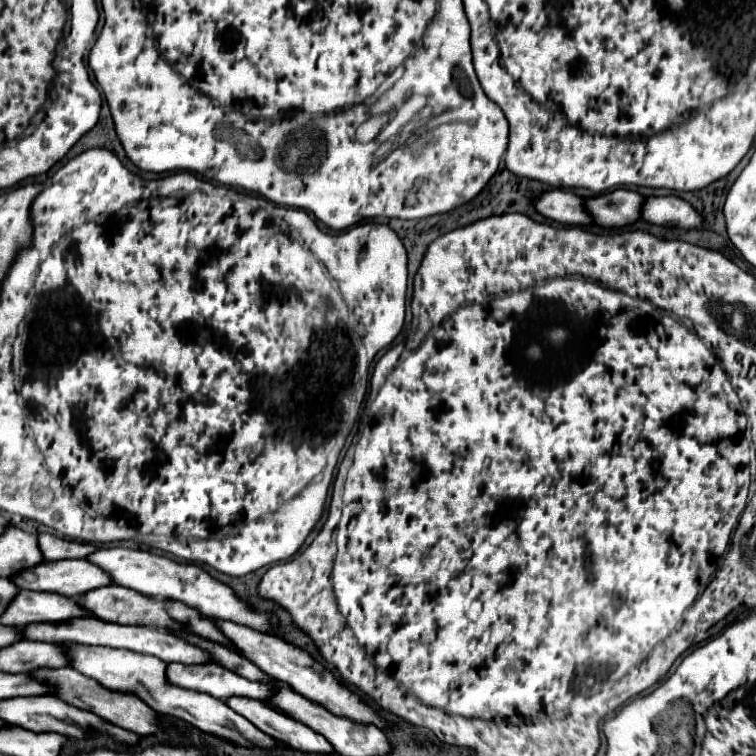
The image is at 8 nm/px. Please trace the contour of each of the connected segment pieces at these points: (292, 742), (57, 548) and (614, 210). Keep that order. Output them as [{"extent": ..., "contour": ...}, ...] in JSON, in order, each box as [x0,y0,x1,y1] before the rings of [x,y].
[{"extent":[225,697,335,755],"contour":[[[231,697],[225,699],[225,703],[249,719],[255,727],[259,727],[263,733],[289,743],[289,747],[297,751],[307,751],[307,753],[321,753],[321,755],[333,755],[335,749],[325,741],[323,735],[317,735],[311,727],[305,727],[303,723],[297,723],[289,719],[287,715],[279,715],[277,711],[269,709],[263,701],[257,699],[247,699],[247,697]]]},{"extent":[39,535,97,561],"contour":[[[39,535],[39,547],[45,555],[45,561],[57,561],[57,559],[85,559],[91,555],[97,547],[89,543],[79,543],[71,539],[61,539],[55,535]]]},{"extent":[585,189,645,229],"contour":[[[617,189],[607,195],[587,199],[585,207],[597,219],[595,221],[597,225],[603,225],[607,229],[621,229],[641,219],[643,203],[645,203],[643,195],[627,189]]]}]

